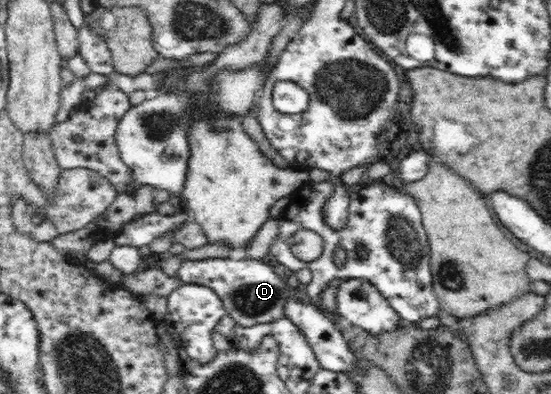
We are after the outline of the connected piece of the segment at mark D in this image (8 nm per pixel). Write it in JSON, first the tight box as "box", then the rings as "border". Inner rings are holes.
{"box":[177,258,301,326],"border":[[[205,258],[204,260],[188,260],[181,262],[177,275],[186,284],[197,284],[210,287],[222,298],[227,315],[240,326],[256,326],[275,322],[284,318],[286,306],[294,296],[301,296],[301,288],[293,281],[282,278],[276,273],[274,265],[260,259],[244,258]]]}

